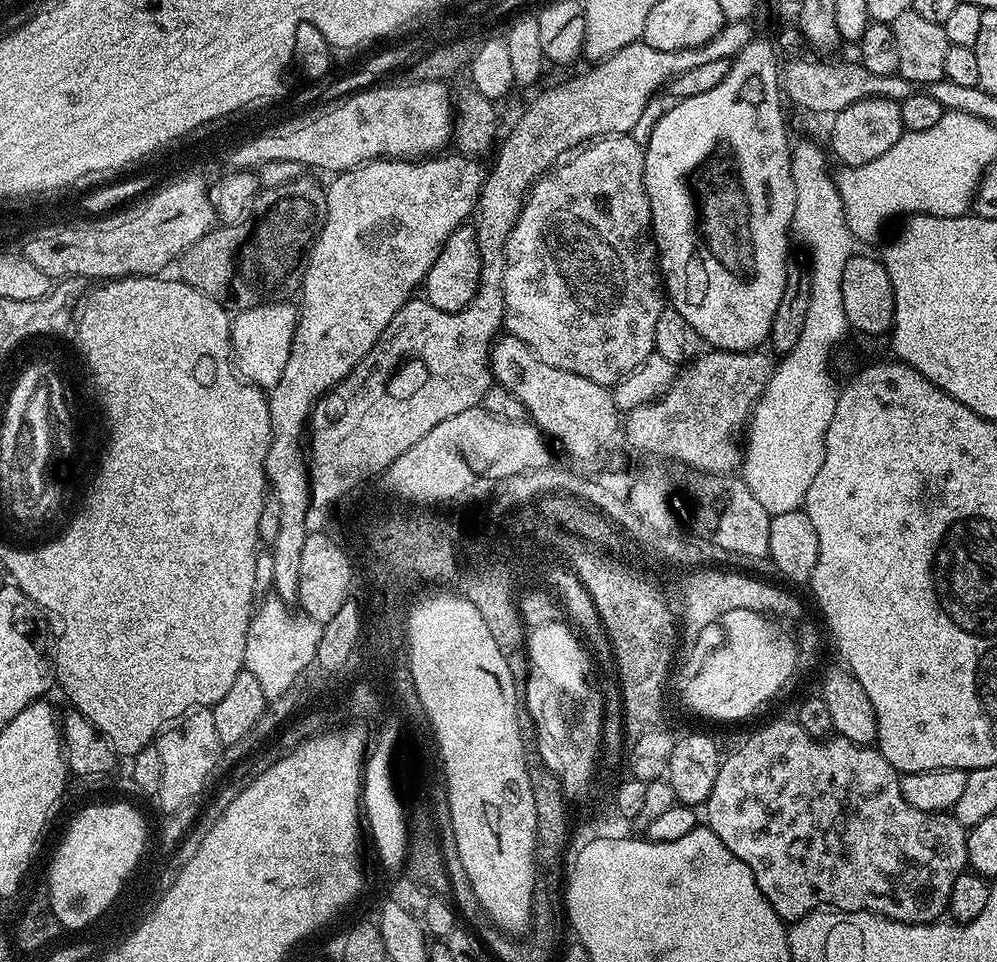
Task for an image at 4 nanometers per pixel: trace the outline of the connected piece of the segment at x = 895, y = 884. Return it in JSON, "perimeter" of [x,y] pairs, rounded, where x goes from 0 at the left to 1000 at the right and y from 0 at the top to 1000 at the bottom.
{"perimeter":[[[797,747],[778,748],[767,757],[762,757],[743,778],[727,785],[722,792],[720,809],[716,809],[716,821],[712,821],[710,831],[704,837],[704,848],[708,859],[748,900],[752,900],[752,909],[756,909],[756,917],[760,925],[776,942],[783,956],[797,958],[813,948],[830,945],[840,948],[876,948],[878,952],[887,952],[891,956],[900,956],[906,960],[933,960],[942,957],[948,951],[953,933],[953,925],[957,921],[957,913],[968,905],[971,897],[971,870],[968,858],[962,857],[958,847],[951,844],[926,844],[917,842],[909,830],[905,830],[903,820],[904,804],[899,801],[889,788],[885,788],[882,778],[870,773],[858,773],[848,765],[836,764],[834,767],[818,768],[804,757]]]}

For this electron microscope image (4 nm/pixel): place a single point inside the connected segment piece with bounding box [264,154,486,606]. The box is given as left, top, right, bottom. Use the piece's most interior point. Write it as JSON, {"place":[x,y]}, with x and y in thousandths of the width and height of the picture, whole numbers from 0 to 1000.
{"place":[387,229]}

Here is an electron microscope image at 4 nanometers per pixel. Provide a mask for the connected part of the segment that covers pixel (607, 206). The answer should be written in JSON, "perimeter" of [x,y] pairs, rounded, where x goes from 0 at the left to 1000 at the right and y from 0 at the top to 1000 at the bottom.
{"perimeter":[[[634,139],[603,141],[601,146],[593,147],[547,179],[526,207],[524,222],[520,222],[520,231],[516,239],[512,239],[512,247],[508,252],[506,341],[509,348],[518,349],[524,356],[528,356],[528,360],[532,360],[532,364],[536,364],[536,368],[540,368],[540,372],[548,376],[548,380],[560,380],[560,385],[584,389],[584,393],[592,393],[592,397],[600,397],[607,401],[616,401],[624,393],[640,385],[640,380],[644,380],[648,372],[655,370],[658,365],[656,342],[660,339],[660,326],[664,326],[668,319],[668,300],[664,294],[658,251],[654,244],[652,210],[646,196],[646,155],[643,147],[638,147],[636,142]]]}

